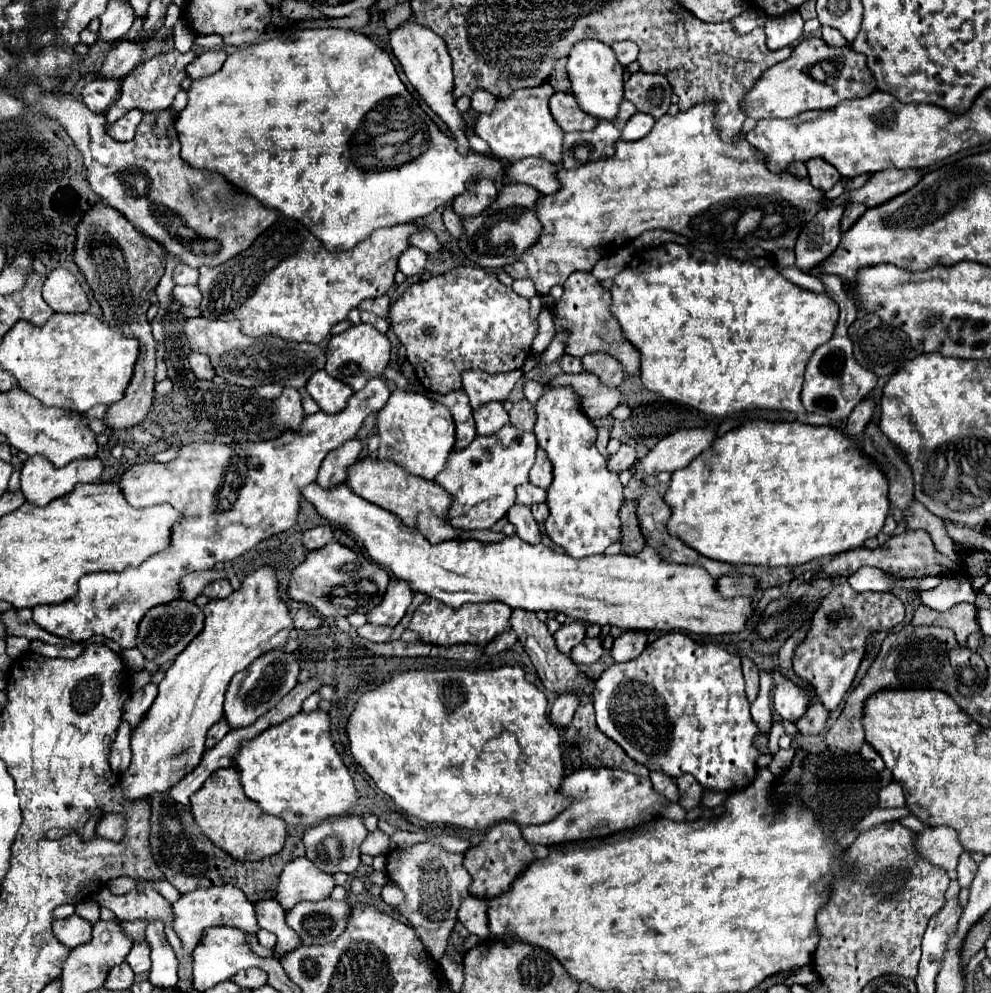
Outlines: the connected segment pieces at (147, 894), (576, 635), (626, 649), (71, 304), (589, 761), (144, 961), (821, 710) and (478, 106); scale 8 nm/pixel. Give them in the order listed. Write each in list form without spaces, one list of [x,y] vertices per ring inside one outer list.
[[[138,880],[138,888],[124,896],[112,896],[112,892],[108,888],[102,888],[92,898],[100,906],[110,908],[116,914],[116,918],[120,918],[120,920],[158,918],[164,924],[170,924],[174,918],[172,906],[150,886],[148,880]]]
[[[568,622],[568,624],[562,624],[556,632],[554,632],[554,640],[556,640],[556,646],[560,648],[560,652],[564,654],[570,654],[570,650],[582,642],[582,638],[586,638],[586,624],[584,622]]]
[[[622,632],[612,648],[610,648],[610,656],[614,658],[614,662],[628,662],[636,656],[642,654],[642,650],[646,648],[648,636],[644,632]]]
[[[64,268],[52,270],[42,286],[42,296],[54,312],[88,312],[90,300],[80,282]]]
[[[584,700],[584,704],[578,706],[570,726],[564,730],[564,746],[566,746],[566,754],[572,760],[572,768],[580,770],[580,768],[600,768],[600,766],[608,766],[608,768],[624,768],[636,776],[648,776],[648,768],[640,766],[638,762],[632,762],[632,758],[628,758],[624,754],[624,750],[620,750],[620,746],[616,746],[616,742],[608,740],[606,734],[596,726],[594,720],[594,706],[592,702]]]
[[[136,942],[136,944],[132,946],[132,950],[130,950],[130,954],[126,956],[126,962],[128,962],[130,968],[134,970],[134,974],[148,972],[150,966],[152,966],[148,942]]]
[[[814,700],[814,704],[810,704],[808,712],[804,714],[804,718],[796,722],[796,728],[802,734],[820,734],[826,728],[828,718],[830,712],[824,708],[824,704],[820,700]]]
[[[477,90],[471,98],[471,107],[478,113],[492,113],[496,105],[496,97],[484,91]]]

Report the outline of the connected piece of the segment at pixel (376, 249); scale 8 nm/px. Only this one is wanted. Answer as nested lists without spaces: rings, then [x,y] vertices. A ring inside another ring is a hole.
[[[280,216],[278,222],[262,232],[256,242],[242,254],[216,268],[200,268],[198,284],[204,294],[204,302],[200,304],[202,316],[224,320],[236,318],[242,322],[242,332],[248,336],[274,334],[294,342],[320,344],[324,336],[328,336],[330,328],[346,320],[348,312],[358,308],[362,300],[378,298],[388,292],[388,288],[394,284],[394,274],[398,272],[398,252],[410,248],[410,234],[418,232],[420,228],[424,226],[418,222],[406,222],[394,226],[392,230],[376,230],[372,238],[366,238],[354,250],[328,252],[302,222]]]

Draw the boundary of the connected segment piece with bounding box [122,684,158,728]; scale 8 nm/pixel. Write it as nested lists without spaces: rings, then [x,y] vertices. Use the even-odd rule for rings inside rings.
[[[146,684],[144,688],[136,690],[128,702],[124,704],[122,710],[122,720],[130,724],[130,728],[136,728],[140,724],[140,720],[144,718],[144,714],[150,710],[154,698],[158,694],[158,686],[156,684]]]

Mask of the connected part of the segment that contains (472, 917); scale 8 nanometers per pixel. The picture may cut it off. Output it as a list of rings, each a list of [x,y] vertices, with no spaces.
[[[468,896],[460,910],[458,910],[460,922],[468,928],[470,934],[478,936],[480,940],[490,938],[490,926],[488,926],[488,904],[482,898]]]

